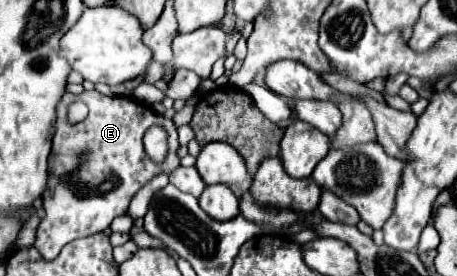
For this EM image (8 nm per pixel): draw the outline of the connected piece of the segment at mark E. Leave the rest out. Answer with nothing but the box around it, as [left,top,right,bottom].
[34,91,180,259]

